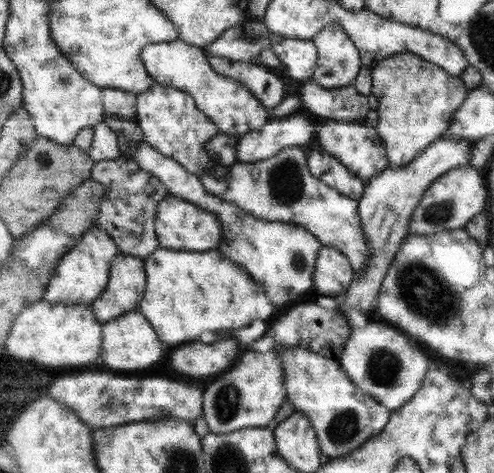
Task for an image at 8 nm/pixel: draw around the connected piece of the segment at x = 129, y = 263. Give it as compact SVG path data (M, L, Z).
M118 253L112 261L105 290L91 305L97 322L102 324L135 311L146 285L143 259Z

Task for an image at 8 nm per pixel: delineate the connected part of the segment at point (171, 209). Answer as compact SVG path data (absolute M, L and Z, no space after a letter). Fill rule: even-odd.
M168 193L159 203L155 216L155 231L160 247L179 251L208 251L217 249L222 239L222 224L202 208Z

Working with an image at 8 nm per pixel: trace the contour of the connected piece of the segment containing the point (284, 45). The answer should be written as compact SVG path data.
M275 36L270 47L292 80L311 78L318 58L317 48L311 40Z

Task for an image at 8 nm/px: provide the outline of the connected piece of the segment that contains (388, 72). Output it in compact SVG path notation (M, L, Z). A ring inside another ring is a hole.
M408 51L391 54L377 62L371 80L371 94L378 100L375 129L384 142L390 167L412 162L426 146L445 136L454 113L468 94L460 77L452 76L440 66Z

